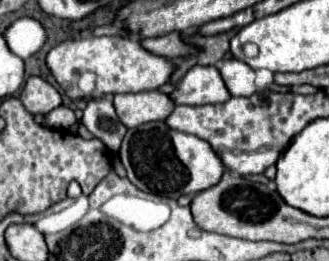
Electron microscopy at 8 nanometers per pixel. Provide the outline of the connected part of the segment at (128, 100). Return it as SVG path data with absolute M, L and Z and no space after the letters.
M158 90L114 96L114 110L126 128L136 128L146 122L166 120L172 108L174 108L172 100Z

